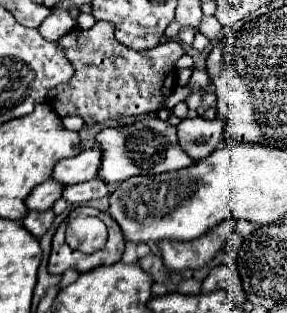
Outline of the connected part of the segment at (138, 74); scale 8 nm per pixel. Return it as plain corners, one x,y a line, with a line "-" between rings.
97,22
91,30
71,30
59,40
77,74
47,94
47,104
61,116
81,116
87,124
155,112
175,90
175,62
185,54
181,44
169,40
153,50
131,50
115,38
111,22

